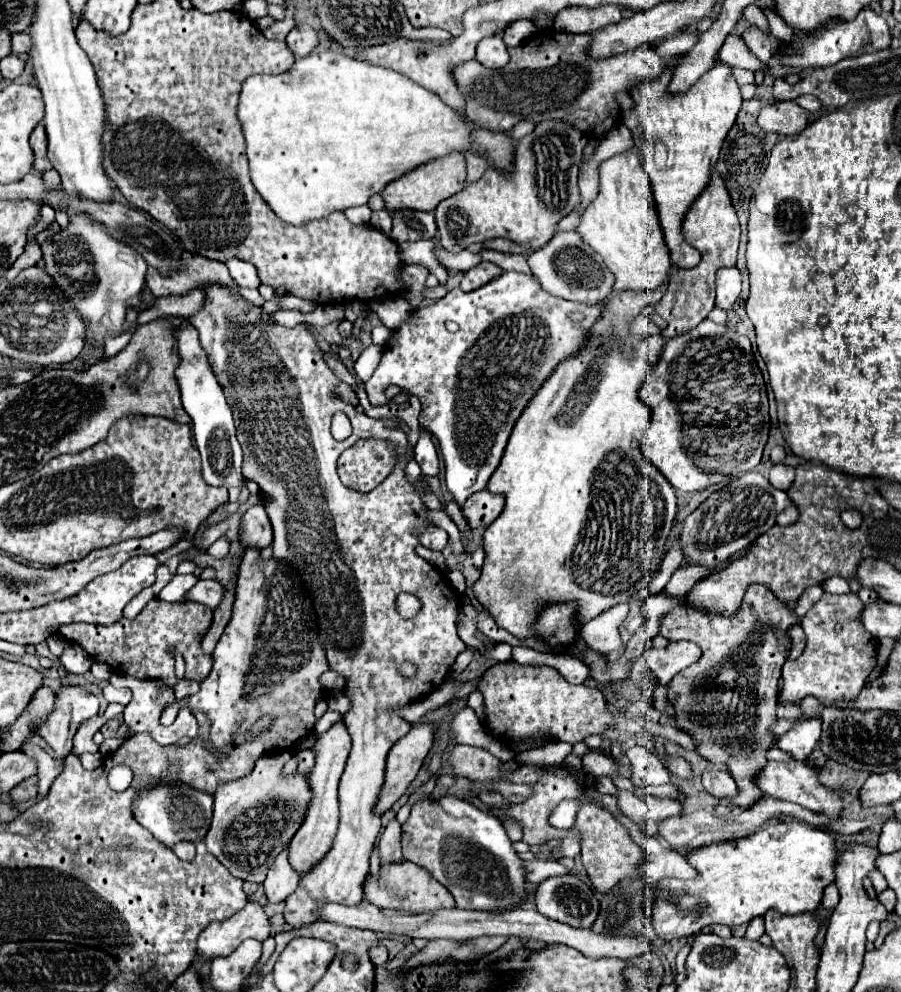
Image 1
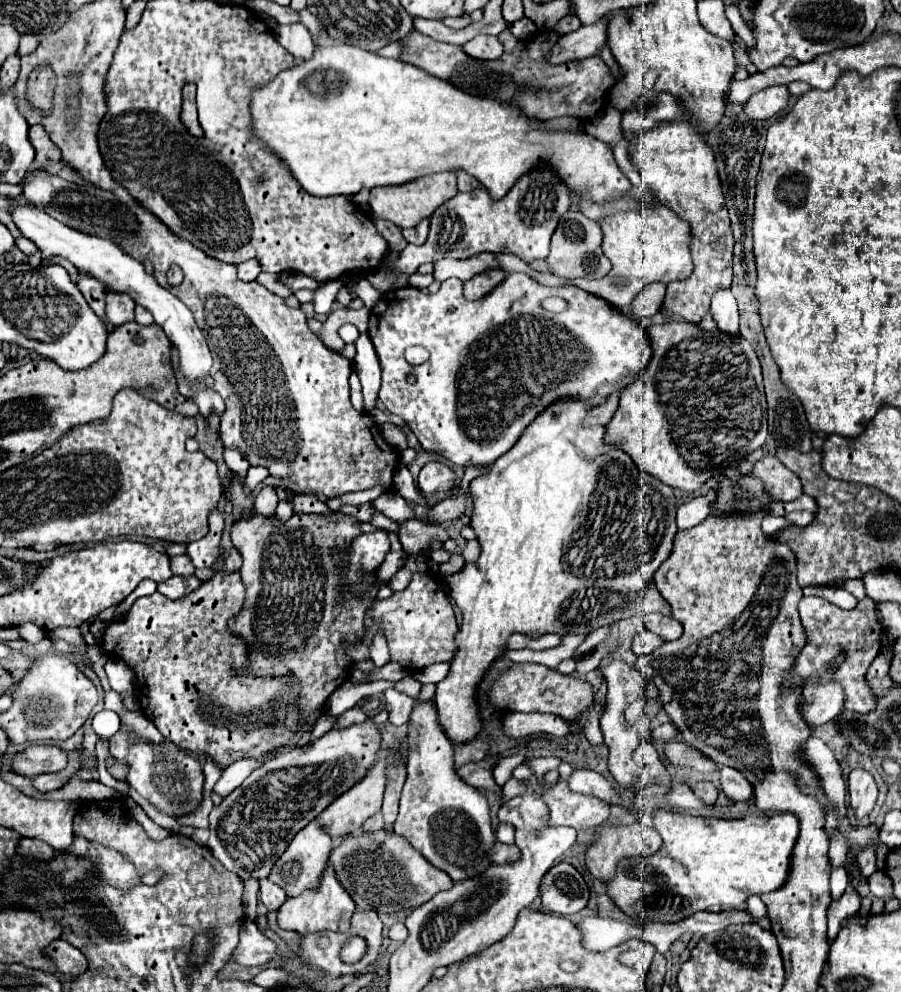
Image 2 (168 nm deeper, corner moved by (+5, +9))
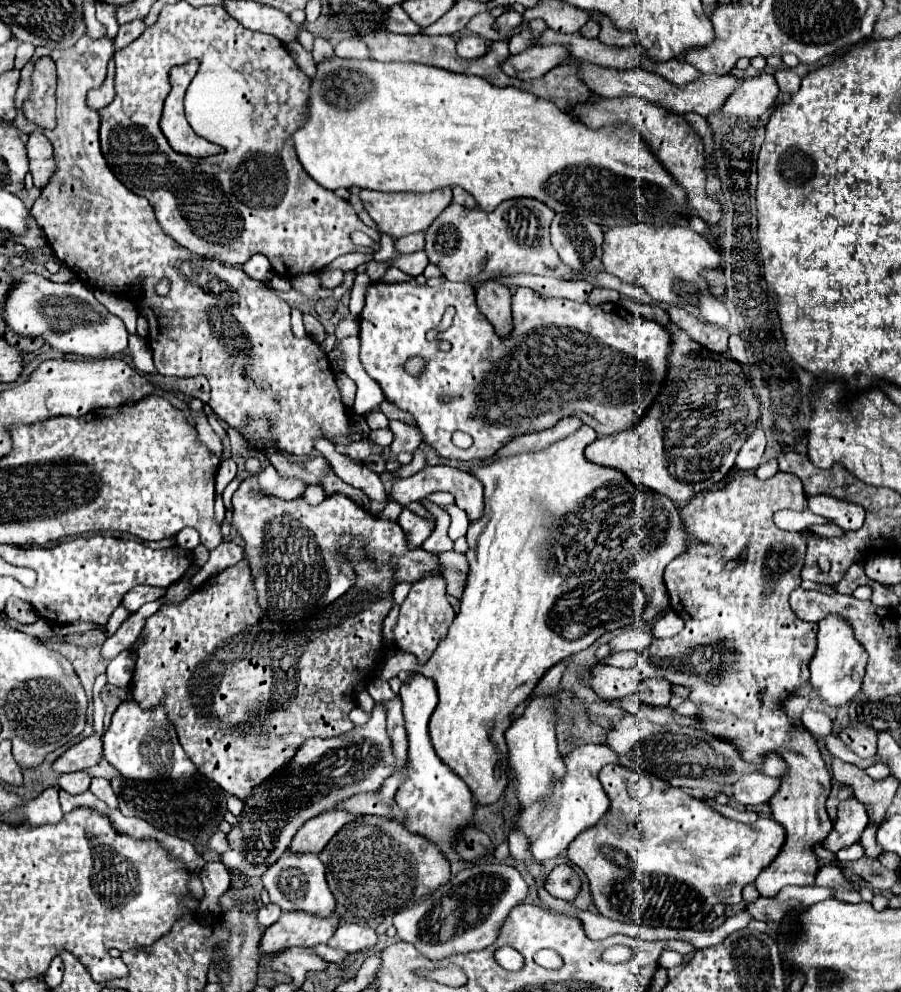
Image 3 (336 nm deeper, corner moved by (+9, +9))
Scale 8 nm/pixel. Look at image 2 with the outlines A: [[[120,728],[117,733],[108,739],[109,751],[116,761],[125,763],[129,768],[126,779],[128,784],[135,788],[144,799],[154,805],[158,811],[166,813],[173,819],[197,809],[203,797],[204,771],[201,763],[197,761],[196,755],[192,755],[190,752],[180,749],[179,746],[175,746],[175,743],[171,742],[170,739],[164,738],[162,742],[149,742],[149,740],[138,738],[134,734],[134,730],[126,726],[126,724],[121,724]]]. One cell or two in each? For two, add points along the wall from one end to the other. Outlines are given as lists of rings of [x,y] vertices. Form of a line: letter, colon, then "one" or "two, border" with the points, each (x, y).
A: one

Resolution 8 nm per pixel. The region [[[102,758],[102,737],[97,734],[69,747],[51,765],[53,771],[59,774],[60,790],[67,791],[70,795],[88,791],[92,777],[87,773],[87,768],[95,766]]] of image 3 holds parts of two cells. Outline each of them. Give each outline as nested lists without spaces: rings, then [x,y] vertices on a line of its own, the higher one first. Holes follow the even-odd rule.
[[[94,734],[69,747],[61,756],[57,757],[51,767],[53,771],[62,775],[80,770],[87,770],[95,766],[103,758],[102,737]]]
[[[80,770],[73,773],[59,775],[58,782],[60,790],[67,791],[70,795],[77,795],[88,791],[92,777],[87,770]]]

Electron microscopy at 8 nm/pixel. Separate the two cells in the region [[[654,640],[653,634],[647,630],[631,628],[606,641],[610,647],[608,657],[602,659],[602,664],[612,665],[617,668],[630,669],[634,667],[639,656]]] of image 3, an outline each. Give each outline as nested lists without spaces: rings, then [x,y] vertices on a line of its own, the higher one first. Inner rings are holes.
[[[631,628],[613,638],[609,637],[606,643],[610,647],[610,654],[612,654],[626,650],[643,652],[644,648],[647,648],[653,640],[653,634],[648,629],[644,631],[638,628]]]
[[[619,651],[619,653],[612,653],[609,654],[608,657],[604,657],[602,664],[612,665],[622,669],[630,669],[630,667],[634,667],[636,664],[638,656],[638,651]]]

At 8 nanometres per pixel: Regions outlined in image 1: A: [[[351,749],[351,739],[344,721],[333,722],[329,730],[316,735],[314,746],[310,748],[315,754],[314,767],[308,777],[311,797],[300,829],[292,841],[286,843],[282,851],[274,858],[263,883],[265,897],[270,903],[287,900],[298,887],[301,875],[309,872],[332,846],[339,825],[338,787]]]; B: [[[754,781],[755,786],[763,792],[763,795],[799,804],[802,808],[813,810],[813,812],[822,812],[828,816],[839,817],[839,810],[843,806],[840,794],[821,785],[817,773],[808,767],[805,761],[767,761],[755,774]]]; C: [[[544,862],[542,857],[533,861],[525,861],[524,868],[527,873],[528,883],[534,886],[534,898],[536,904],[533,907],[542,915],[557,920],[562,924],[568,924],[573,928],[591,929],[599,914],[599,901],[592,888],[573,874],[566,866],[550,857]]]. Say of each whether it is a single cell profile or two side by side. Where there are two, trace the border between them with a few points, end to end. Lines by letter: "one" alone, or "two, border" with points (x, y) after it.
A: two, border (290, 842), (288, 846), (288, 863), (300, 875)
B: one
C: two, border (572, 873), (547, 877), (535, 887)

